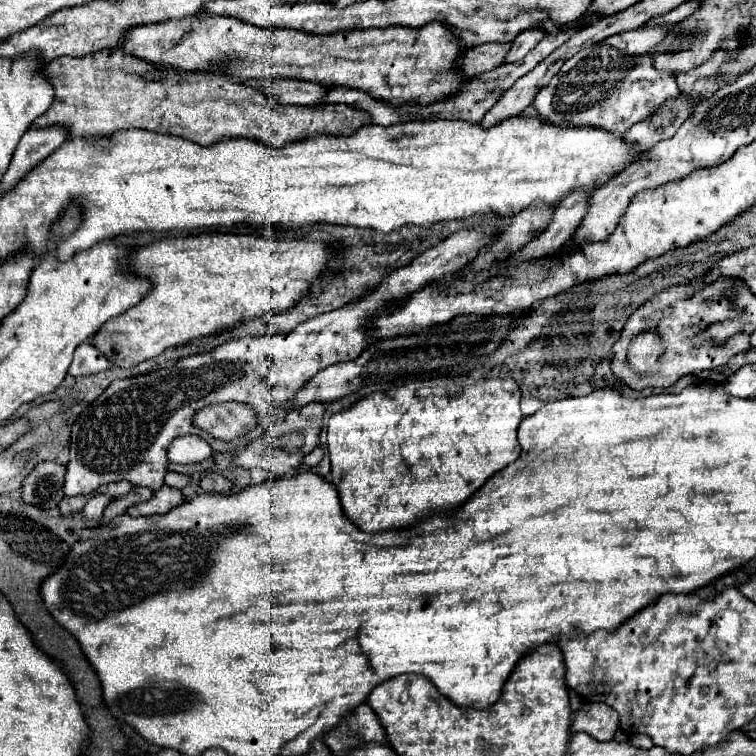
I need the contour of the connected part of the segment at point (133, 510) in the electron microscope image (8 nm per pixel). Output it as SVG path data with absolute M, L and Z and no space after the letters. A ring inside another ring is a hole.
M161 486L157 492L153 492L153 498L147 502L137 502L131 508L127 508L127 516L139 518L139 516L151 516L151 514L161 514L169 512L171 508L179 506L185 502L185 496L181 490L171 488L171 486Z

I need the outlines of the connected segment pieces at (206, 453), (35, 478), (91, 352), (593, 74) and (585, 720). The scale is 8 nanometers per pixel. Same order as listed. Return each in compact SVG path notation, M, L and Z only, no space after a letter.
M193 434L175 438L167 452L169 462L175 462L175 464L195 464L211 456L213 456L213 448L203 438L193 436Z
M55 460L39 462L21 484L23 502L41 508L41 498L63 498L63 476L63 464Z
M85 342L75 348L75 358L69 366L69 374L71 376L89 376L89 374L107 372L109 368L113 368L113 362L107 356L103 356L91 342Z
M643 24L643 28L633 32L623 32L617 36L609 36L597 44L591 44L589 48L583 48L577 52L569 62L561 66L561 70L553 76L553 80L541 88L541 92L535 96L535 110L539 118L543 120L561 120L565 126L599 126L615 136L623 136L633 124L649 118L659 106L663 106L665 100L677 98L679 88L675 82L675 76L669 72L661 72L653 66L653 54L649 50L657 44L661 44L663 36L671 32L671 24Z
M603 702L583 704L573 720L573 732L587 732L595 740L611 740L619 730L619 716Z

